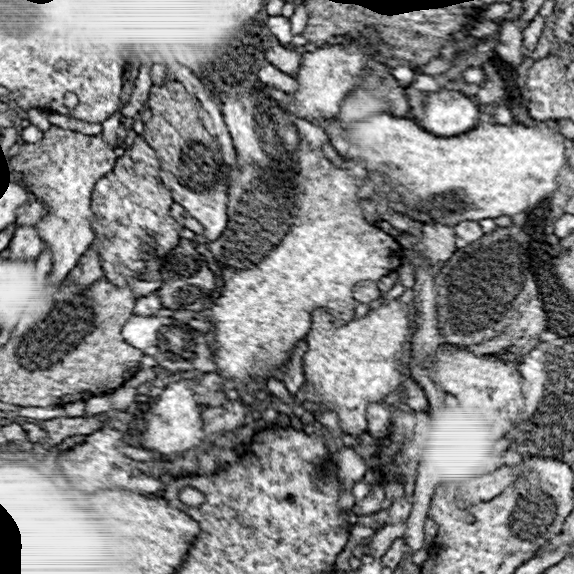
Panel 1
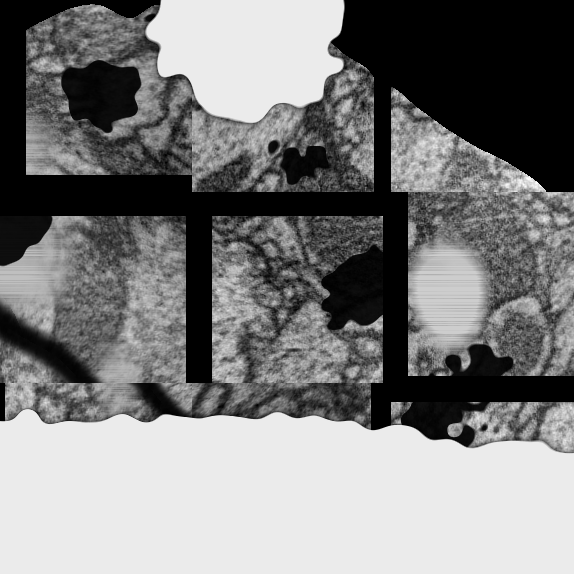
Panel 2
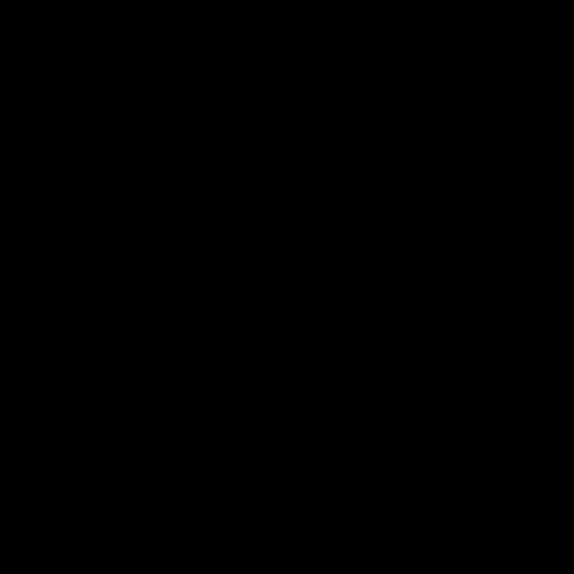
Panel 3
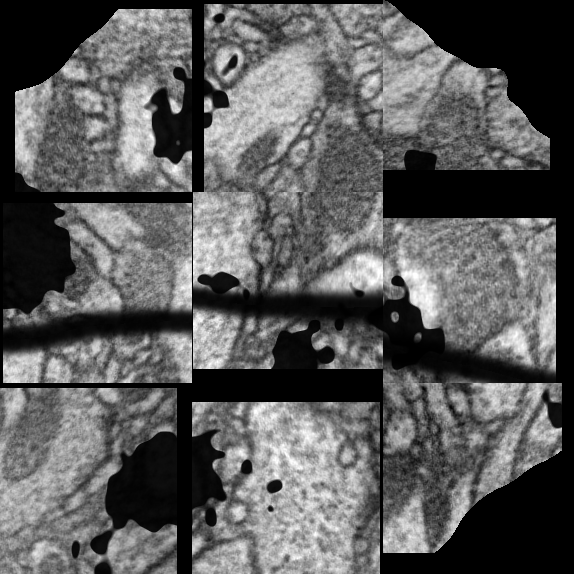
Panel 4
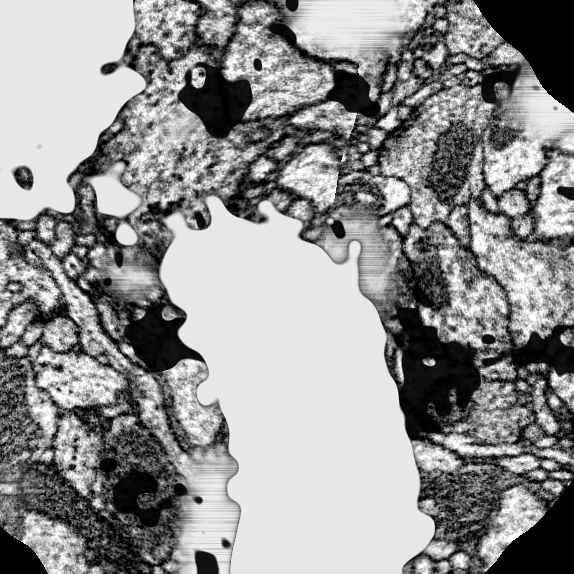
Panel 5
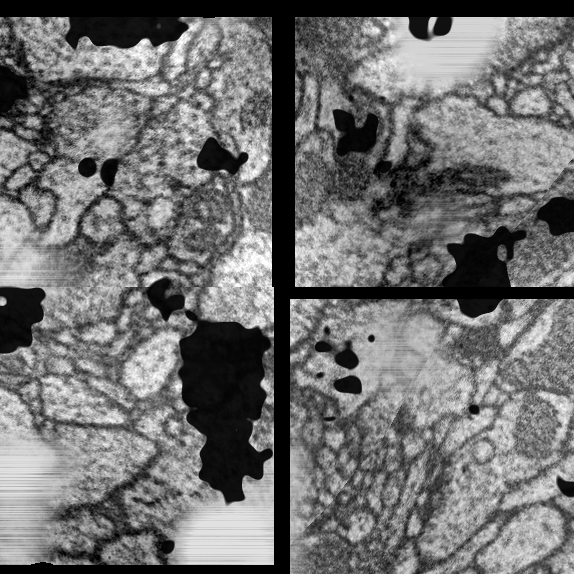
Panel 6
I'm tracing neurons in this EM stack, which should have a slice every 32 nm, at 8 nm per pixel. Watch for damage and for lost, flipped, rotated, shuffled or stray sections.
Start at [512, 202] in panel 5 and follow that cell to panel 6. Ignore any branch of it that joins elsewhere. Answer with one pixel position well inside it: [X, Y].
[42, 202]

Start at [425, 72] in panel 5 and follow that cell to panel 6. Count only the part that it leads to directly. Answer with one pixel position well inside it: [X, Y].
[55, 365]

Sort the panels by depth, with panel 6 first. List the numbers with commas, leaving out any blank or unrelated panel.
6, 4, 2, 1, 5

